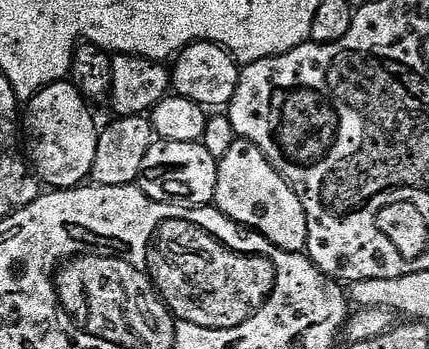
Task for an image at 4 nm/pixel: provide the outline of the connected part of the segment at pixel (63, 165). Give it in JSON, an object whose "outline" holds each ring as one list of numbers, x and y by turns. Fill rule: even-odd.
{"outline":[[69,79,43,87,24,106,23,149,32,172,50,190,76,189,92,174,99,125,93,122,89,107,90,102]]}

